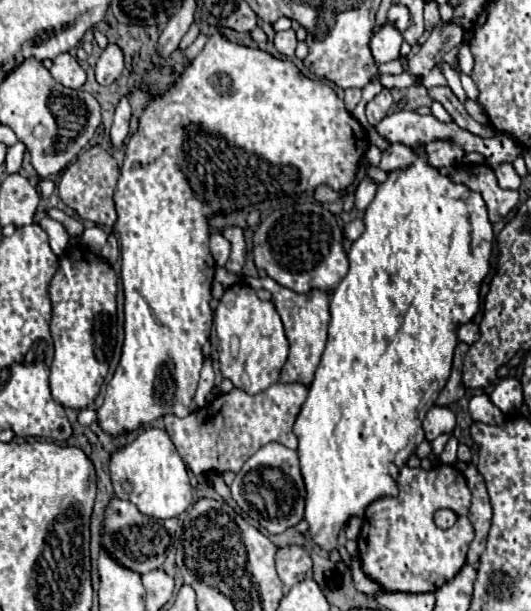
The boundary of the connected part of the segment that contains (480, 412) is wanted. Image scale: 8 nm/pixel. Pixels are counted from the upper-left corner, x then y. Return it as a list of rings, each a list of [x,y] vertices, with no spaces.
[[[487,395],[473,397],[469,401],[469,413],[471,413],[473,421],[481,421],[487,425],[503,425],[503,421],[505,421],[505,415],[495,405],[491,405]]]

